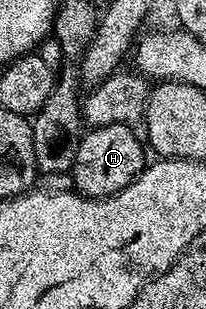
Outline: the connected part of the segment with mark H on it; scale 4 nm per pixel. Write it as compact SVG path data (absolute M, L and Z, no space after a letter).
M127 124L89 128L79 142L79 150L75 154L75 162L71 179L72 187L82 196L113 196L123 190L146 167L146 149L140 135L133 133L134 129Z

